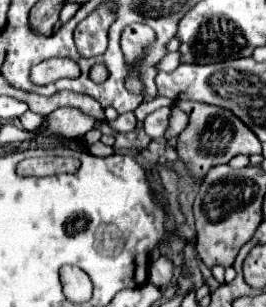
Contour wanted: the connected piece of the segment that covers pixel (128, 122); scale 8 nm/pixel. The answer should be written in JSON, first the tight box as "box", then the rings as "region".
{"box":[107,112,137,132],"region":[[[127,112],[125,114],[119,114],[119,118],[113,122],[113,120],[107,120],[107,124],[117,130],[117,132],[131,132],[137,124],[135,120],[135,114],[133,112]]]}

